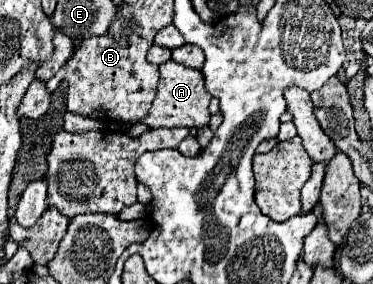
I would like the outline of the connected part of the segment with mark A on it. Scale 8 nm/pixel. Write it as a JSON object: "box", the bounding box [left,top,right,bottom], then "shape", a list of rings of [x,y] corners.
{"box":[142,61,210,129],"shape":[[[166,61],[159,66],[158,91],[154,97],[154,103],[148,111],[148,115],[142,119],[144,125],[150,129],[154,127],[188,127],[188,129],[198,129],[202,125],[208,125],[210,121],[210,93],[204,89],[204,77],[196,69],[188,69],[176,61]]]}

